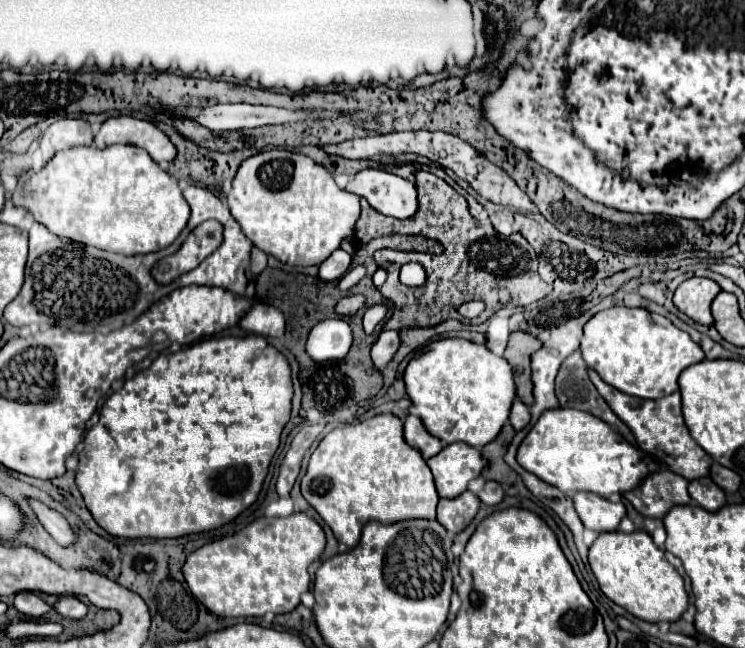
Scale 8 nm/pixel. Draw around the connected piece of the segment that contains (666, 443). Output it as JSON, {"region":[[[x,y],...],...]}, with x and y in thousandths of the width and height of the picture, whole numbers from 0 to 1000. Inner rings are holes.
{"region":[[[789,569],[789,579],[792,579],[792,588],[800,594],[803,606],[811,613],[811,619],[819,625],[819,631],[846,659],[846,665],[851,668],[854,674],[854,684],[862,696],[878,702],[878,705],[886,705],[891,711],[891,702],[894,702],[894,718],[905,727],[905,730],[913,730],[918,736],[923,736],[923,742],[929,739],[937,739],[937,736],[948,736],[950,733],[950,724],[956,718],[956,705],[945,699],[945,693],[926,674],[923,668],[923,659],[918,656],[918,647],[915,647],[915,634],[913,634],[913,606],[902,606],[902,610],[894,610],[889,616],[878,616],[878,619],[862,619],[862,616],[854,616],[854,613],[846,613],[846,610],[838,610],[835,603],[819,597],[816,591],[811,591],[805,585],[805,579],[797,573],[797,569]]]}

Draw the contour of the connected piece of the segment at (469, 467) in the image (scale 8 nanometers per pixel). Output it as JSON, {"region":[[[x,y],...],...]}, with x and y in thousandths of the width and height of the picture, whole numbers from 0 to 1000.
{"region":[[[626,684],[599,687],[588,702],[572,711],[583,733],[591,767],[609,770],[626,758],[628,745],[639,739],[650,721],[644,696]]]}

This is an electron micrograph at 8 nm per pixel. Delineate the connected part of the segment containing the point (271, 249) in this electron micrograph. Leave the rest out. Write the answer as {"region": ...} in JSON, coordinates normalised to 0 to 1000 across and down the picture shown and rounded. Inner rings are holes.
{"region":[[[373,230],[352,233],[333,242],[311,276],[311,289],[303,310],[311,335],[322,347],[330,369],[357,394],[365,394],[392,412],[430,409],[446,387],[456,381],[464,363],[475,360],[475,344],[483,329],[483,307],[475,304],[475,298],[464,298],[462,292],[451,289],[440,261],[421,252],[411,239]]]}

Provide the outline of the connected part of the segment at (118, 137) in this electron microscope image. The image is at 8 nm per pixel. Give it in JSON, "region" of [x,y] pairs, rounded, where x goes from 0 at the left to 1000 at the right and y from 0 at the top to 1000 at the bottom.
{"region":[[[180,181],[142,184],[126,211],[126,224],[132,230],[142,230],[156,221],[191,227],[209,252],[231,248],[236,239],[236,230],[228,221],[228,215],[207,190],[193,184],[180,184]]]}

